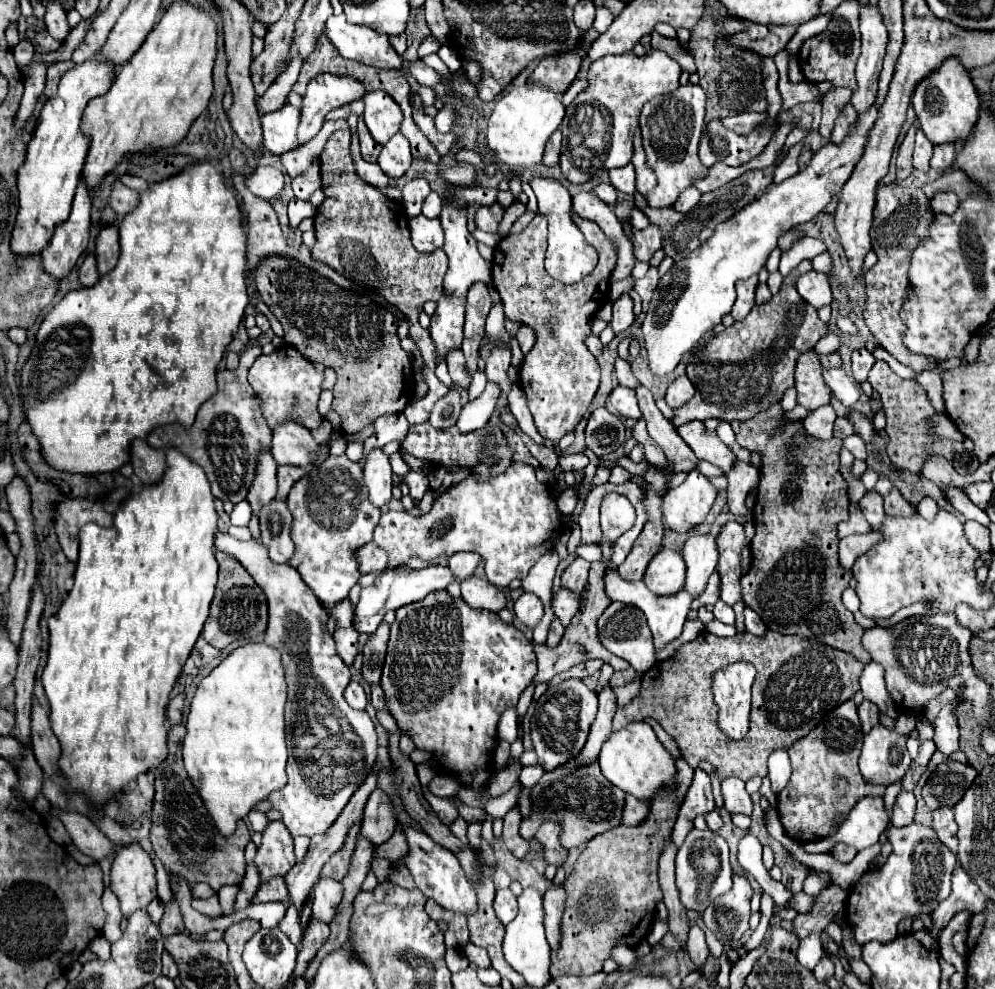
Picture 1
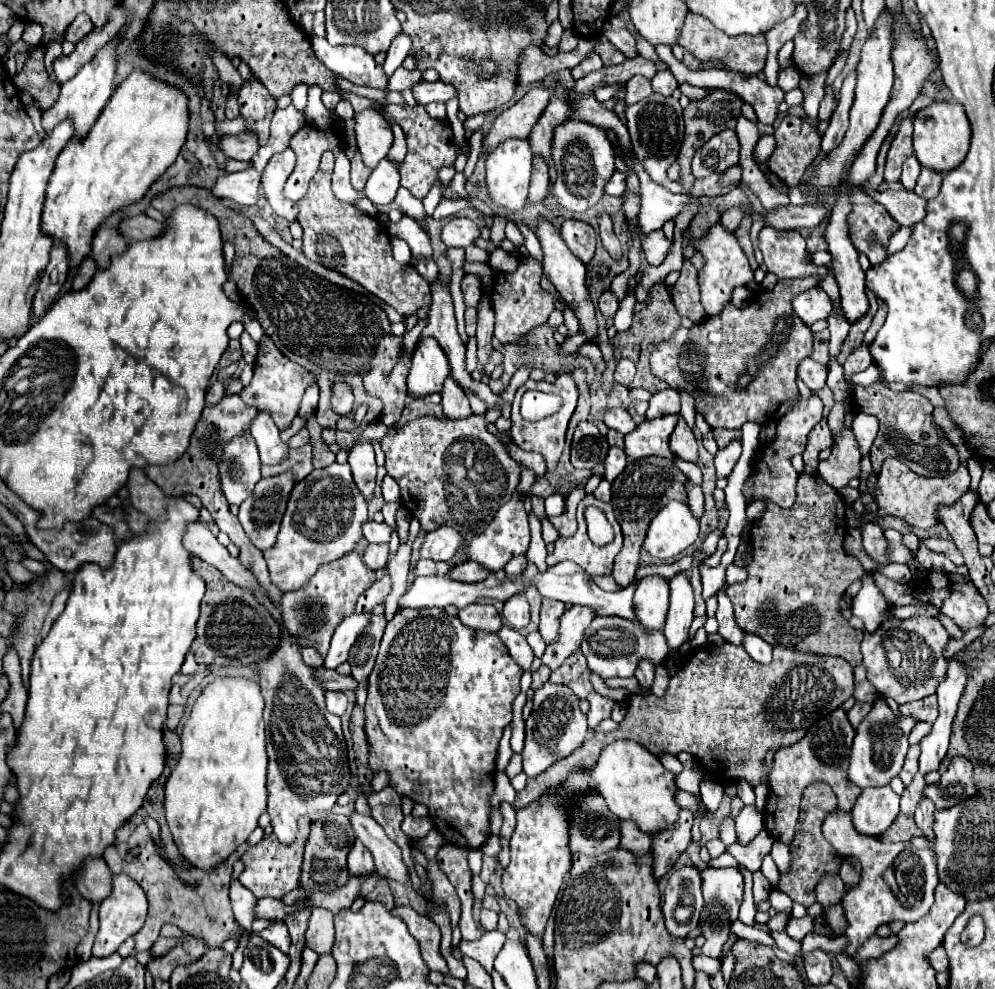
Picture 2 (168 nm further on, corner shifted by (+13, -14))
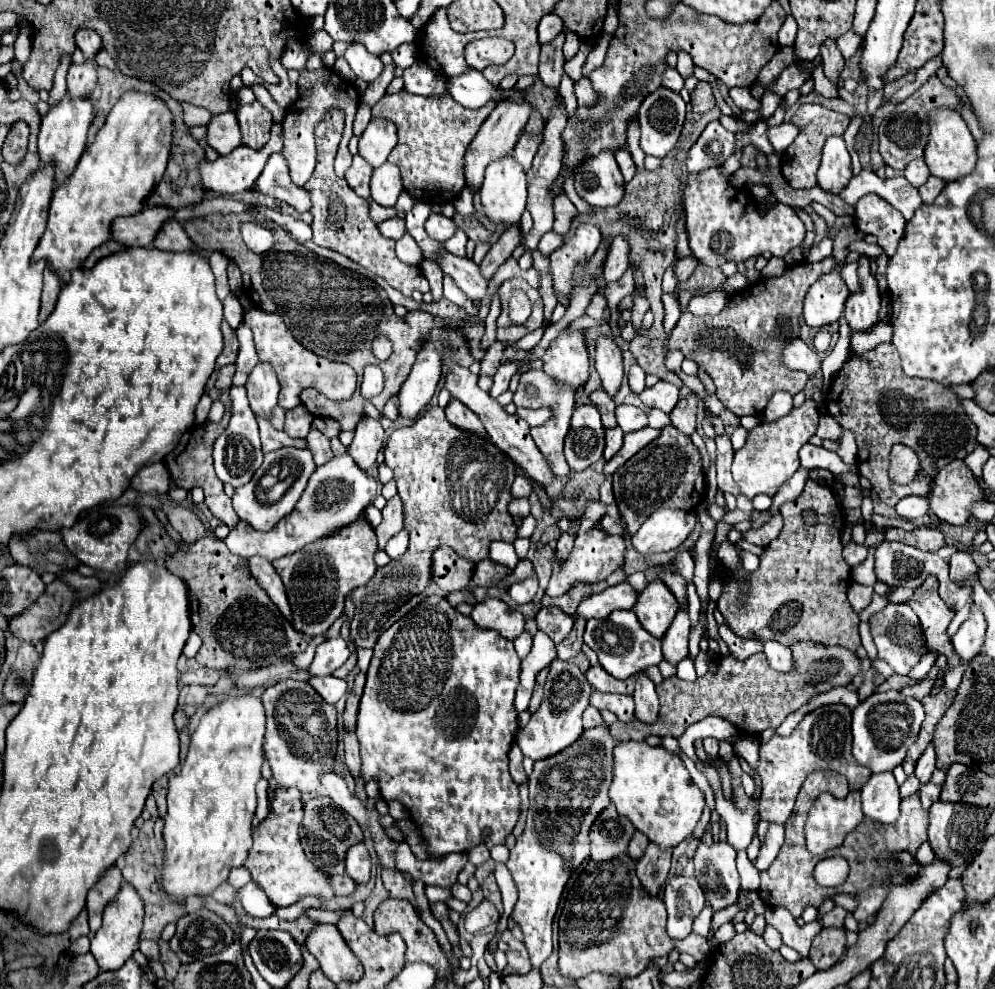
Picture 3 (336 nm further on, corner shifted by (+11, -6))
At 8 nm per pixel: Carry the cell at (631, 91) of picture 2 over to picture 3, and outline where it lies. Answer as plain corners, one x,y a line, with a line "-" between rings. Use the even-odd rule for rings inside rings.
668,68
668,70
666,70
666,76
664,76
664,86
670,88
670,90
680,92
680,90
684,88
684,78
678,74
678,70

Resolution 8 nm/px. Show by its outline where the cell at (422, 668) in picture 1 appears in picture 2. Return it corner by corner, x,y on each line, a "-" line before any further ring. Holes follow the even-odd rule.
422,608
422,610
400,610
396,616
386,624
376,666
368,678
368,700
366,700
366,736
370,744
370,768
374,772
386,770
390,774
390,786
402,796
412,798
414,802
426,804
430,810
430,818
438,832
450,840
456,846
466,846
466,848
480,848
486,838
490,836
490,796
494,794
494,772
496,772
496,754
498,754
498,742
502,738
504,726
510,724
512,720
512,702
520,692
520,676
522,668
512,660
508,654
508,648
502,644
502,640
496,634
488,634
482,630
472,630
456,616
448,616
442,608

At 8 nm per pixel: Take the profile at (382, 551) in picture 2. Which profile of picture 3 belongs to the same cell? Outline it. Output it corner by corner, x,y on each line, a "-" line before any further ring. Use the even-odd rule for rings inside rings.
396,494
382,508
382,522
378,524
378,528
374,528
376,530
376,536
378,536
378,548
384,548
384,544
394,534
398,534
402,530
402,520
404,520
404,510
402,510
400,496

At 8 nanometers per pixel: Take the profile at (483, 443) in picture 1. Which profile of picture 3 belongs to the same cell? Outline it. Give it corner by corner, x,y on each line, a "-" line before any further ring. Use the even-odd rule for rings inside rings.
434,406
412,426
394,430
387,441
384,460
394,470
398,494
404,502
404,530
410,536
410,546
404,556
390,560
386,570
384,566
378,568
366,586
352,590
356,612
350,622
350,634
354,644
362,648
372,648
380,626
406,600
426,590
432,580
432,552
436,548
452,546
460,556
480,562
488,558
490,542
514,542
518,536
518,528
508,514
510,488
516,478
514,462
490,440
454,428
442,408

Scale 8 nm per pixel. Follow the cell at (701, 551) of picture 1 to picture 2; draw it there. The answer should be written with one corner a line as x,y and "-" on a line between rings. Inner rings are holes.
678,572
668,580
670,584
670,610
664,624
664,636
668,638
668,646
680,648
688,638
690,624
694,620
694,590
690,584
688,572

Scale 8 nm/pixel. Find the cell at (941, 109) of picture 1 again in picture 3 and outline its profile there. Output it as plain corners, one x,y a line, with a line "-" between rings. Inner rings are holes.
938,110
938,112
934,112
934,116
930,116
930,140
926,144
924,160
926,160
926,166
930,168
932,176
942,178
944,182
958,180
960,176
966,176
976,168
976,160
978,160
976,140
972,138
966,122
962,120
962,116
958,112

